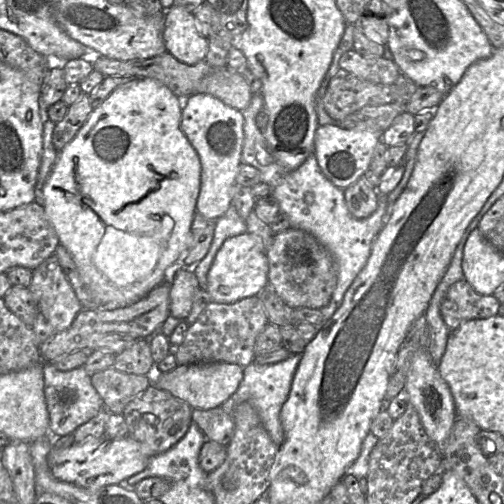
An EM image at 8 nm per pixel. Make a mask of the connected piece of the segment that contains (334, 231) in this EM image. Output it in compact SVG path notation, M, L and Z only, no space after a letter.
M258 92L252 95L248 107L241 111L244 116L242 163L254 166L260 171L261 182L270 186L270 195L277 199L280 212L288 216L290 226L313 235L331 253L337 266L337 285L332 300L341 305L346 291L367 264L372 244L383 227L383 218L388 215L386 197L379 197L379 205L371 216L357 219L348 210L345 189L335 186L323 174L314 152L294 170L279 164L269 150L263 131L256 124L256 116L263 107L264 97L262 92Z

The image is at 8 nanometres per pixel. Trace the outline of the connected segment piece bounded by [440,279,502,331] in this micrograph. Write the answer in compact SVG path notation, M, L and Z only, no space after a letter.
M466 281L454 283L441 303L441 316L454 331L463 322L500 314L502 304L493 295L478 294Z

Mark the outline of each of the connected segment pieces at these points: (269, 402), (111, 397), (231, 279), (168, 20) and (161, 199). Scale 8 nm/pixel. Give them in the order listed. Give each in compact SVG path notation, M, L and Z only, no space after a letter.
M297 354L275 364L261 365L254 361L243 368L243 379L235 393L220 407L232 415L235 407L248 402L258 413L260 420L273 442L279 447L284 441L284 431L280 421L280 411L288 398L293 376L301 361L302 354Z
M113 367L91 375L91 382L110 413L120 415L127 404L151 385L148 375L120 372Z
M248 231L226 239L217 252L207 276L207 292L211 301L234 303L258 296L268 284L268 258L260 241Z
M184 7L166 9L163 39L166 51L180 62L194 65L206 58L208 38L200 34L194 15Z
M136 78L131 82L118 86L101 104L93 108L87 120L79 129L75 137L58 153L57 161L43 187L44 211L58 235L60 244L63 245L73 256L83 283L93 297L93 308L117 309L132 305L146 297L152 290L161 285L167 279L170 280L171 271L176 266L183 266L181 265L182 258L191 245L191 226L196 213L196 203L201 185L201 162L196 150L193 148L181 129L181 116L182 110L179 107L178 98L168 87L153 78Z

